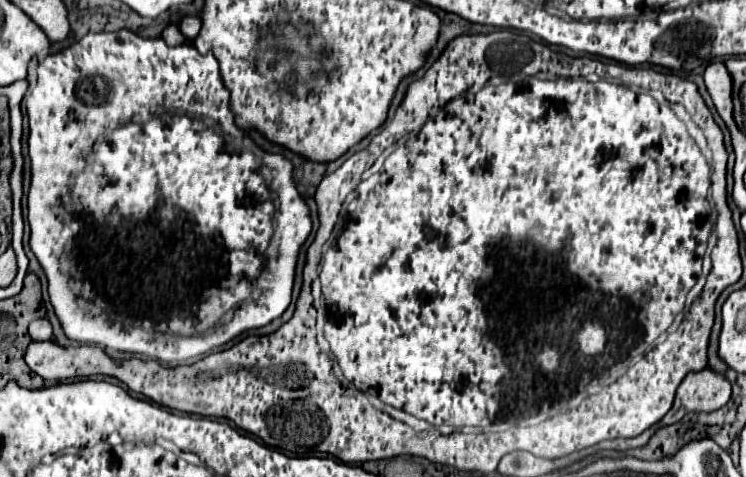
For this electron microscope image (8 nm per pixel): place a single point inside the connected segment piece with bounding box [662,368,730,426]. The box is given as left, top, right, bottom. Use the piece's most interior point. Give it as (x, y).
(705, 391)

